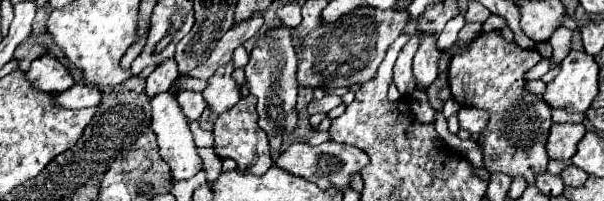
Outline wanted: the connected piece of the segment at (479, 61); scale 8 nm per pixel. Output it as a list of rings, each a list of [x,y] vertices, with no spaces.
[[[489,32],[489,34],[479,34],[469,48],[463,54],[457,54],[451,64],[449,64],[449,88],[453,94],[453,100],[459,102],[461,106],[475,106],[483,108],[489,112],[489,124],[481,132],[481,138],[477,140],[483,148],[485,154],[485,168],[489,172],[503,172],[507,176],[523,176],[527,178],[529,184],[535,184],[535,174],[543,172],[547,168],[547,134],[551,128],[551,110],[541,102],[539,96],[529,94],[523,84],[525,84],[525,70],[533,68],[541,60],[539,52],[535,50],[521,50],[515,42],[507,42],[501,38],[499,32]]]

